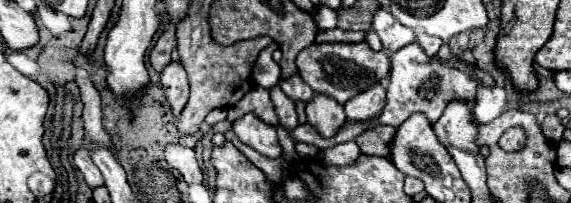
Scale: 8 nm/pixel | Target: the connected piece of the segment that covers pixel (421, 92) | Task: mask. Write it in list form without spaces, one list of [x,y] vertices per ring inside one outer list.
[[[409,43],[401,47],[399,51],[391,53],[389,59],[391,59],[391,75],[387,87],[387,105],[379,117],[379,123],[399,127],[415,111],[425,113],[429,121],[435,123],[441,117],[451,97],[467,97],[473,107],[477,81],[463,71],[439,65],[433,57],[427,57],[417,43]]]

